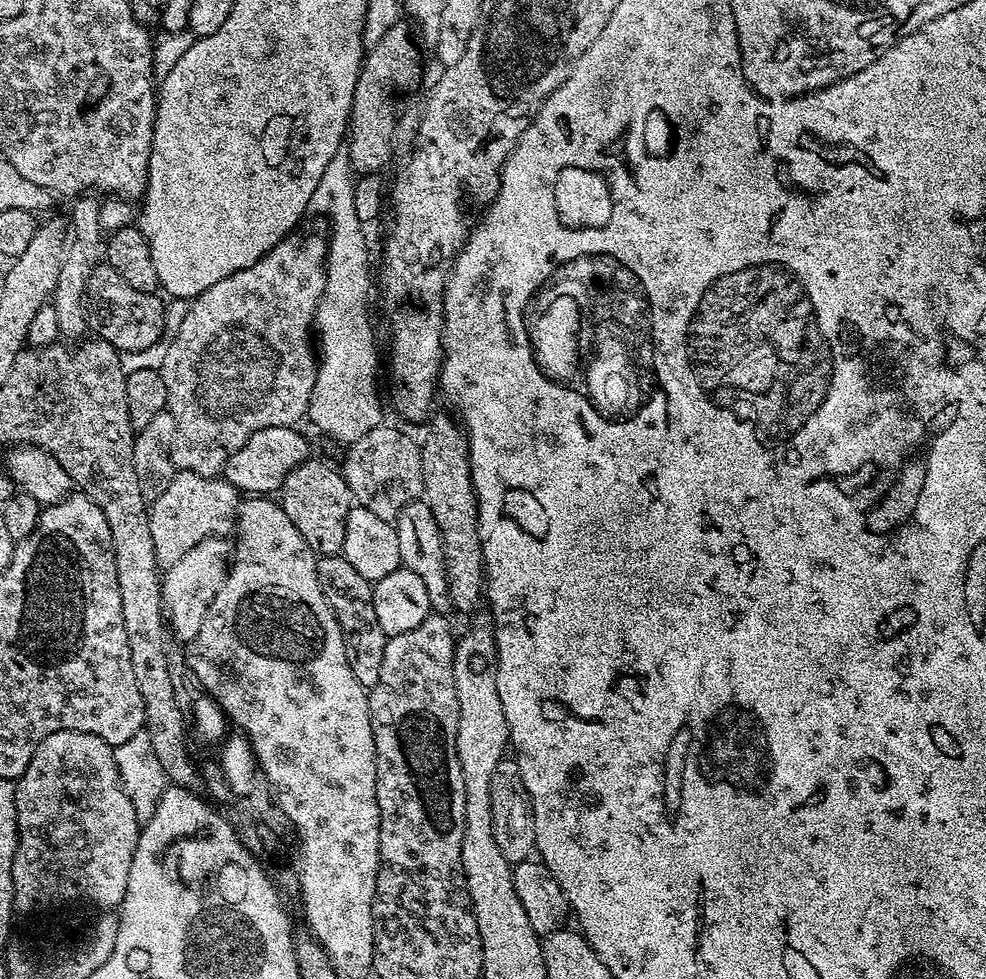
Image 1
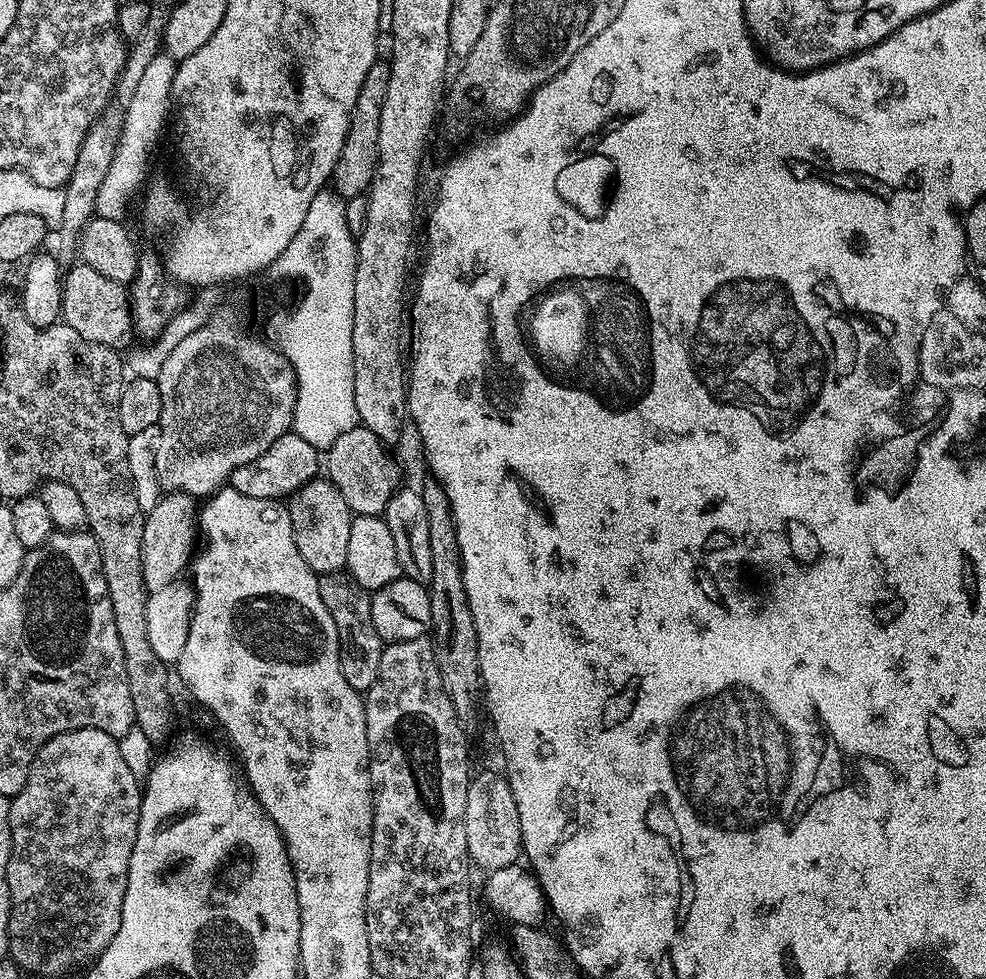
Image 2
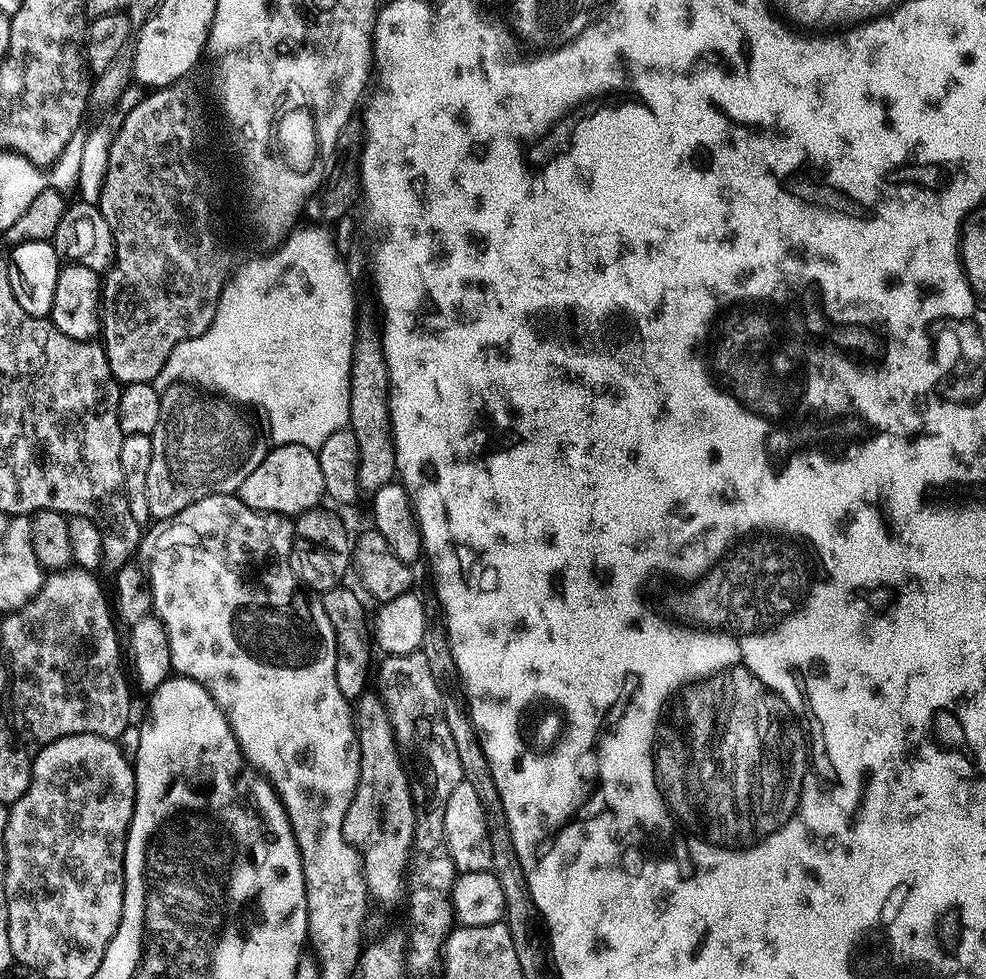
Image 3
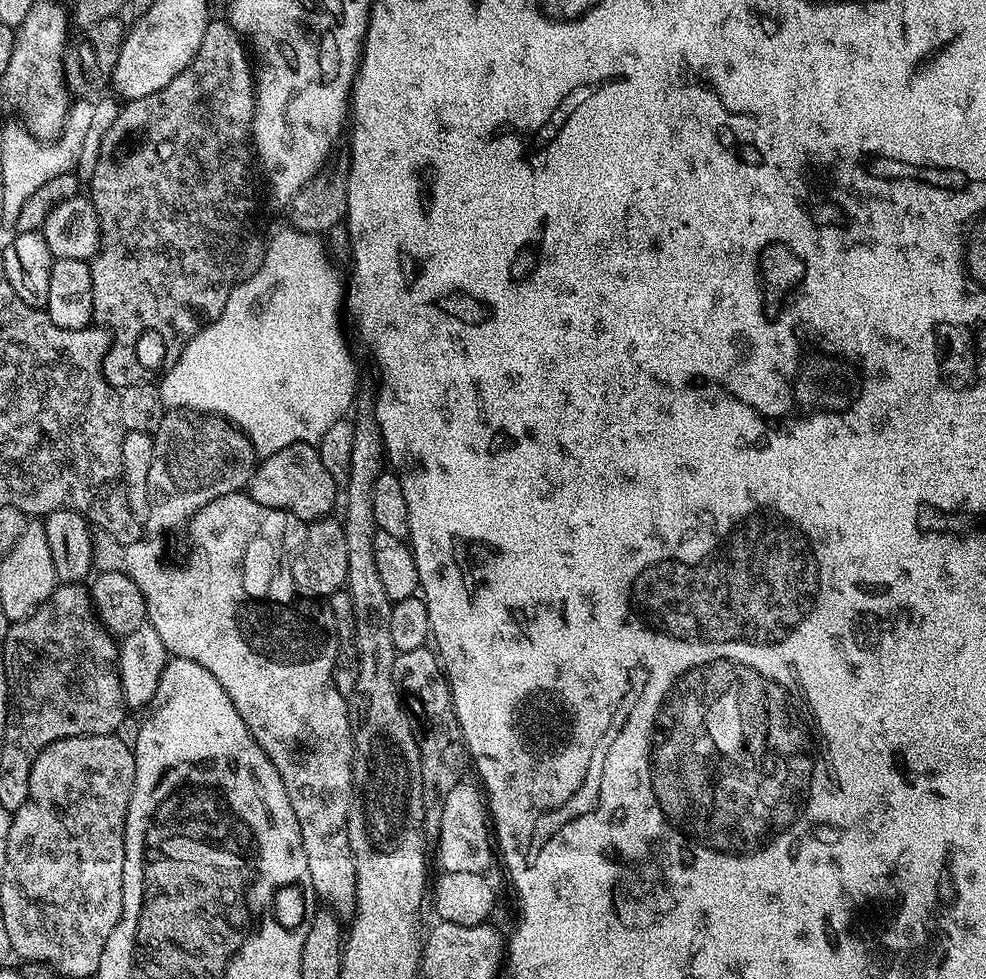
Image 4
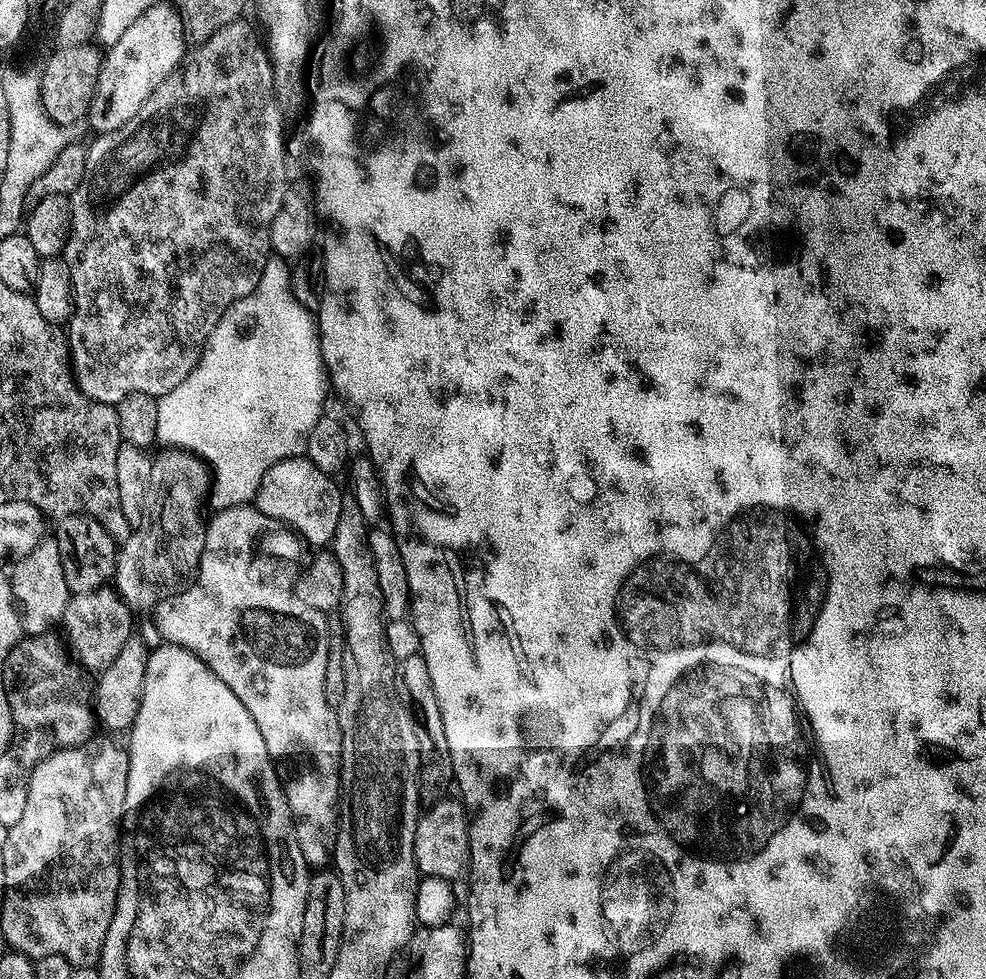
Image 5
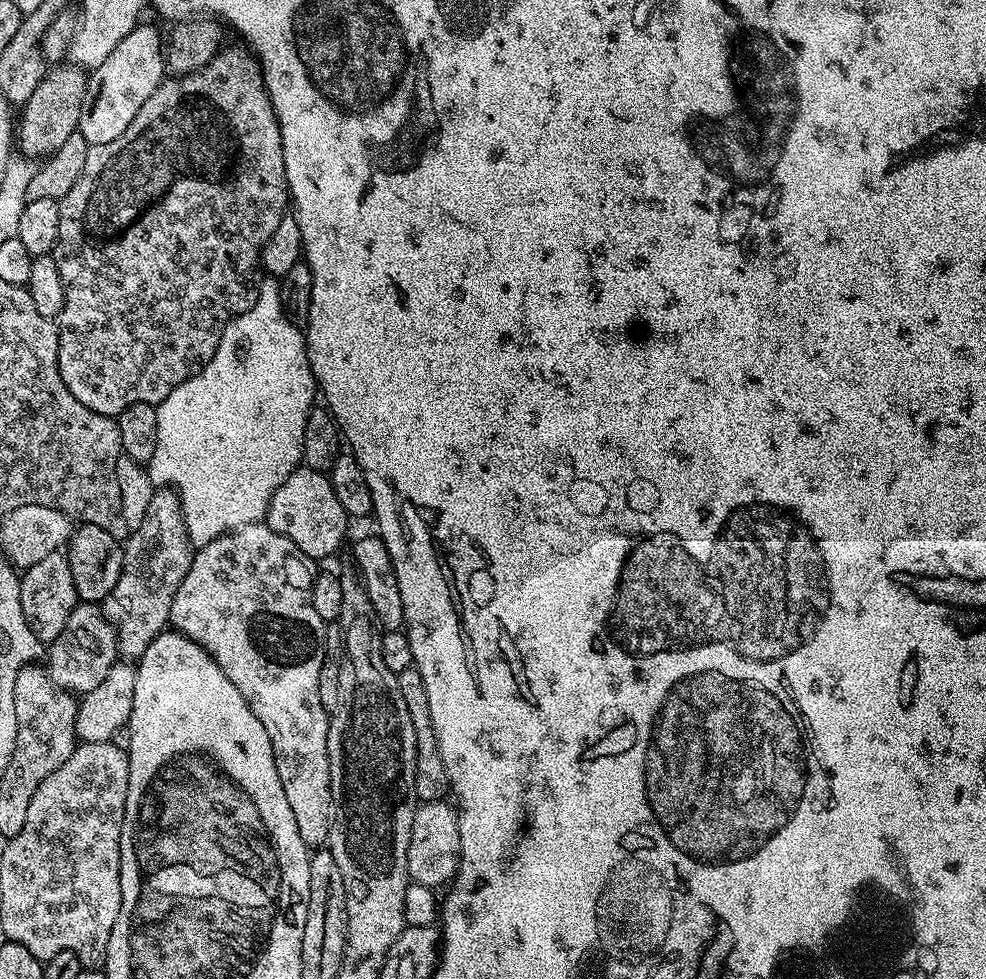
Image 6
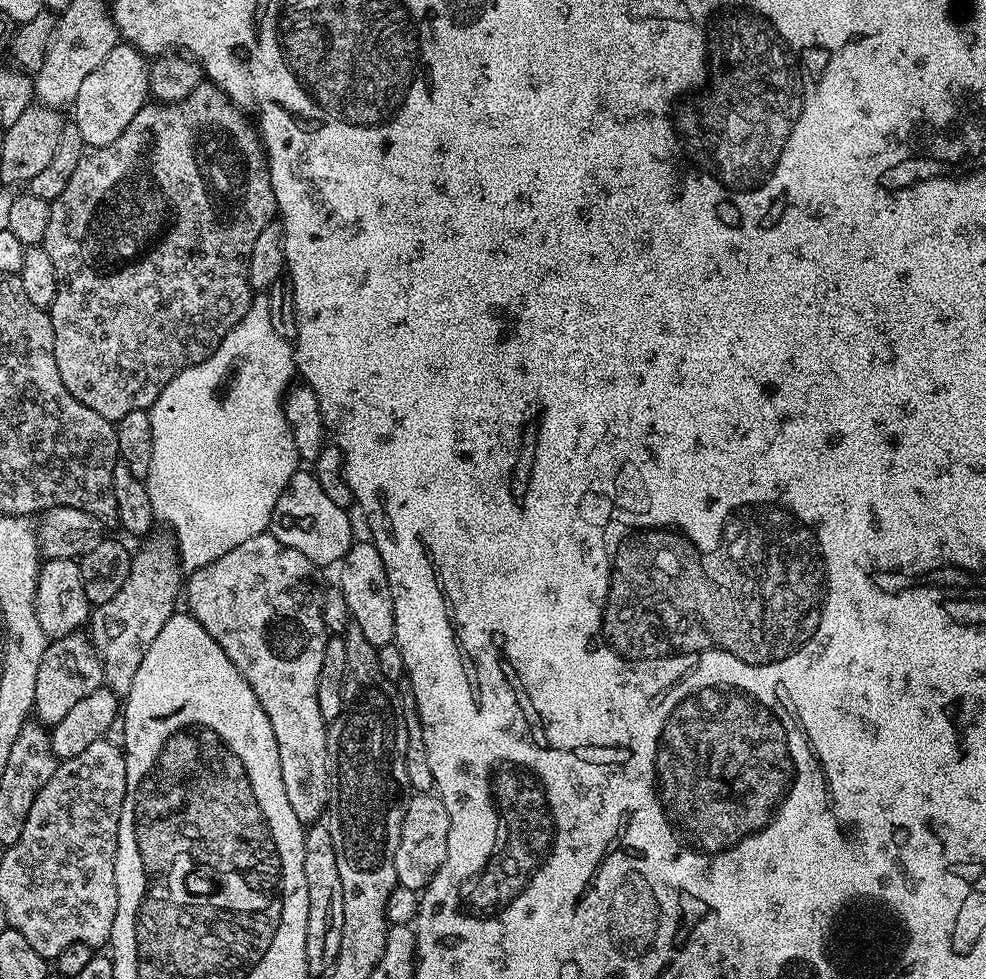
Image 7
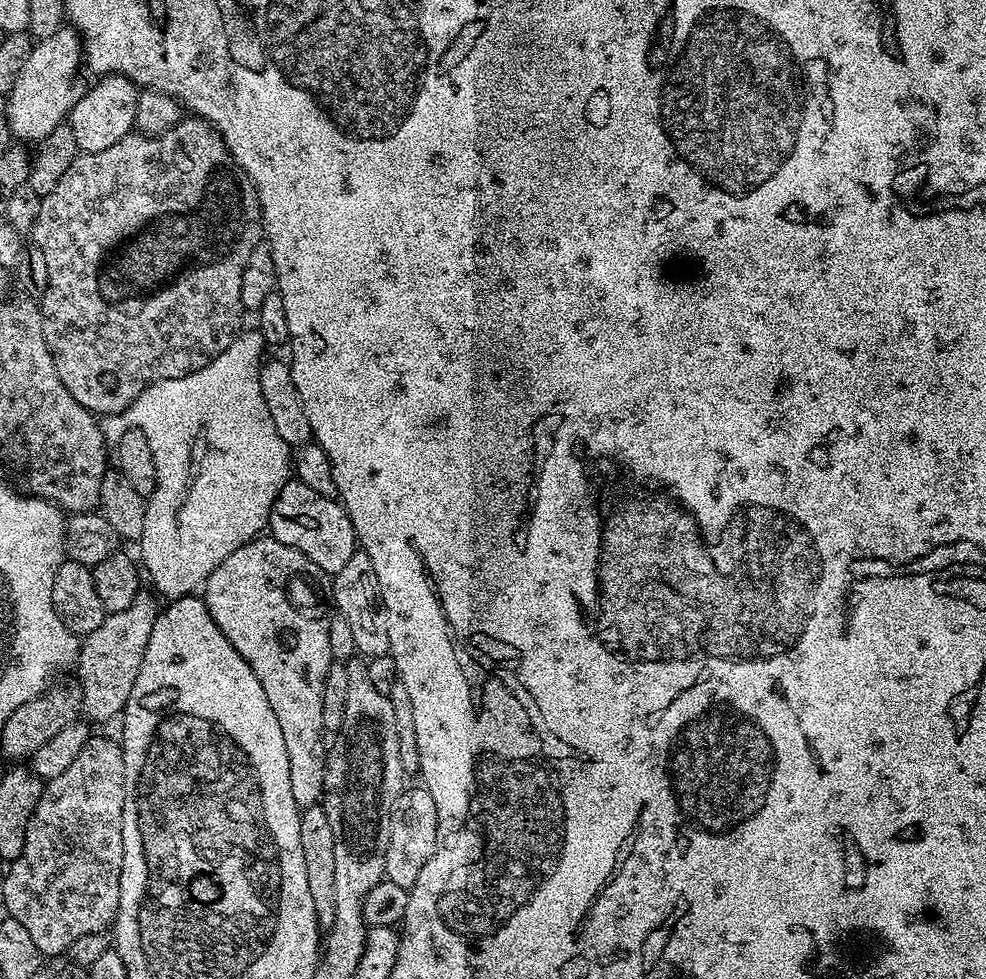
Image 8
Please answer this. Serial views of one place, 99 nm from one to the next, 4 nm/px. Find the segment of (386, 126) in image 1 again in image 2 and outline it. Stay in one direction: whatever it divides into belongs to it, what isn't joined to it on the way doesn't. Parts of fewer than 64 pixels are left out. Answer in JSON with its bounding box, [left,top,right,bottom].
[332,60,389,199]

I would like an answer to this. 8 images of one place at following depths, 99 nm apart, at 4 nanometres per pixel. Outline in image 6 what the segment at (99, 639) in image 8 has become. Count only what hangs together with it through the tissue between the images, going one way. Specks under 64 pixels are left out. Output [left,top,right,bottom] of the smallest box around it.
[102,486,194,658]

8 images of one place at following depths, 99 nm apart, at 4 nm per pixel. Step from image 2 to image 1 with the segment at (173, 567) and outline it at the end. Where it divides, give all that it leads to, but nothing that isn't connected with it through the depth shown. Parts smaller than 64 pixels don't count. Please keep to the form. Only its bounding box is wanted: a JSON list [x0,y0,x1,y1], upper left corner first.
[148,471,242,566]

